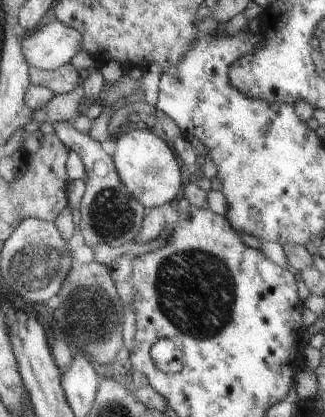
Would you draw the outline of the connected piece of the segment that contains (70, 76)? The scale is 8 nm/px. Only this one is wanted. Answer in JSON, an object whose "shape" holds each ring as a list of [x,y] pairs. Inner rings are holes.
{"shape":[[[67,63],[54,71],[44,71],[31,66],[29,72],[31,85],[44,86],[56,95],[70,93],[83,84],[79,71],[71,63]]]}

